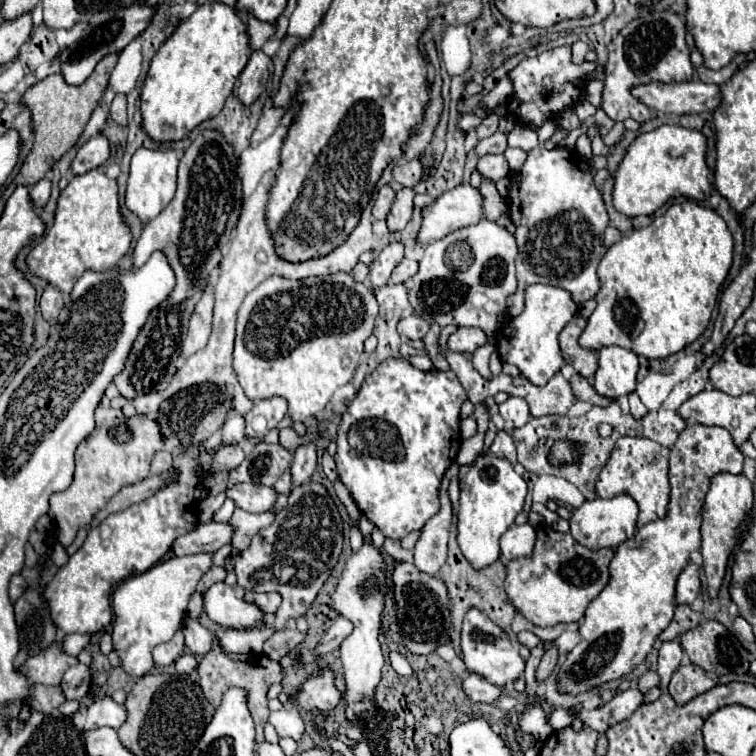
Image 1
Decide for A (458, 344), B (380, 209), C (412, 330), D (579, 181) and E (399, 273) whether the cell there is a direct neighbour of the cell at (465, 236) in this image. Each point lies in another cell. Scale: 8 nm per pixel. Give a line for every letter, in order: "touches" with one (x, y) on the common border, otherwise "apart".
A: touches (477, 328)
B: apart
C: touches (420, 316)
D: touches (515, 273)
E: touches (417, 268)

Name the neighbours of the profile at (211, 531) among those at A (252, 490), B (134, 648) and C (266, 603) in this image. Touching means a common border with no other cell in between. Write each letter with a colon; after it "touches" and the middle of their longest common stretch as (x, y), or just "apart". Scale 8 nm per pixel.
A: apart
B: touches (191, 554)
C: apart

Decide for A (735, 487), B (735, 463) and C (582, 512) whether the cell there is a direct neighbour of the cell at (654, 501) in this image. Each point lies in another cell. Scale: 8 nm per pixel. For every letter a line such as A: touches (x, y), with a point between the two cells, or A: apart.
A: apart
B: touches (669, 493)
C: touches (626, 495)

